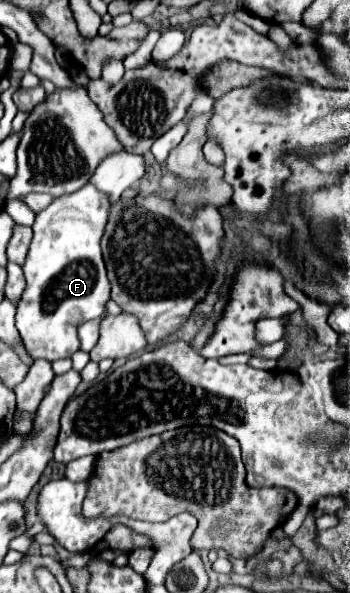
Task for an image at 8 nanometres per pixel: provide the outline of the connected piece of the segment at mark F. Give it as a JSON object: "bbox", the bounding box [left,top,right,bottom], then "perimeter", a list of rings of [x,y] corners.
{"bbox":[16,183,110,361],"perimeter":[[[88,183],[74,193],[54,199],[46,209],[36,213],[36,221],[32,225],[34,239],[22,265],[22,271],[26,275],[26,291],[16,313],[16,329],[20,331],[24,347],[32,359],[56,361],[72,357],[72,353],[78,351],[80,345],[76,337],[76,327],[84,321],[104,315],[106,311],[104,305],[110,299],[110,281],[106,277],[100,239],[104,235],[108,211],[110,211],[108,197]]]}

